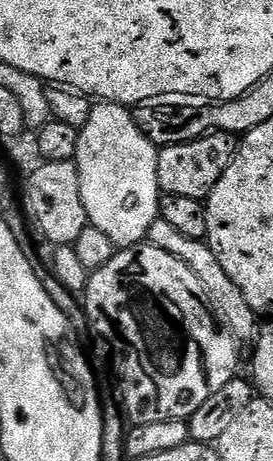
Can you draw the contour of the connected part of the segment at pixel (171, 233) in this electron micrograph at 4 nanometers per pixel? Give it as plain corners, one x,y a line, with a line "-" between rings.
158,219
153,222
153,226
149,226
146,243
173,254
173,258
185,262
185,266
189,266
189,270
193,270
193,274
197,274
197,282
201,282
203,299
207,301
212,316
220,325
230,329
236,341
243,342
247,339
250,341
256,335
257,313
251,309
249,302
245,302
245,294
241,294
241,290
237,290
237,282
233,282
233,278
229,278
229,274
225,274
221,262
217,262
217,254
213,254
213,250
207,245
206,240
184,238
170,222

